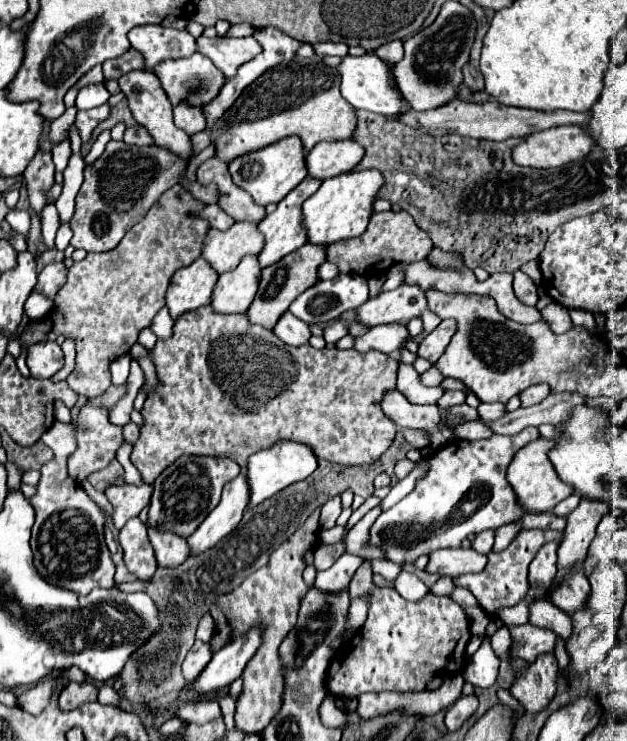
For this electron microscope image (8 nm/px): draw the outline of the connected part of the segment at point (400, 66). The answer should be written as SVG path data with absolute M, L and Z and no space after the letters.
M447 1L427 29L405 39L405 55L395 63L393 71L403 97L407 97L407 103L415 111L435 109L457 97L457 89L463 83L463 67L469 61L469 51L475 41L475 31L477 21L473 13L459 1Z

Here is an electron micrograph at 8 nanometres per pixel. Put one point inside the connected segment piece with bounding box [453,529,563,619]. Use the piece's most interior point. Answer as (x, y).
(502, 583)

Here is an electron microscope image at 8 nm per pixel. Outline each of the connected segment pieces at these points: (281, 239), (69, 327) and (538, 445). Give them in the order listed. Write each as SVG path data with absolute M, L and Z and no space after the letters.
M305 177L305 181L301 181L295 191L291 191L291 195L287 195L279 205L277 209L267 215L261 223L259 223L259 231L265 235L265 247L263 251L259 253L259 265L261 267L267 267L267 265L273 265L277 261L281 261L285 255L293 253L295 249L299 249L301 245L307 243L307 229L303 229L303 213L301 213L301 205L307 197L311 197L317 189L319 189L321 181L315 179L315 177Z
M181 185L167 189L115 249L89 253L83 261L73 263L67 283L55 295L55 307L47 317L25 327L19 337L21 345L55 341L59 335L73 339L77 357L67 385L87 399L103 395L111 385L109 365L131 351L141 329L151 327L153 317L165 305L165 291L173 273L191 265L193 255L201 253L209 225L199 217L191 217L199 205L203 203L193 199Z
M543 437L531 441L529 445L525 445L523 449L519 449L507 469L507 481L511 483L513 491L519 497L519 503L525 507L525 511L533 511L533 513L543 513L543 511L551 511L559 501L563 501L565 497L573 495L575 491L571 489L571 485L563 483L559 479L559 475L555 473L555 467L551 465L547 451L555 447L553 441L547 441Z

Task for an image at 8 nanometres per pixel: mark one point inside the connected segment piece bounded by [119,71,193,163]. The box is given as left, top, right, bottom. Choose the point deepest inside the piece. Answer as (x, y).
(149, 103)

